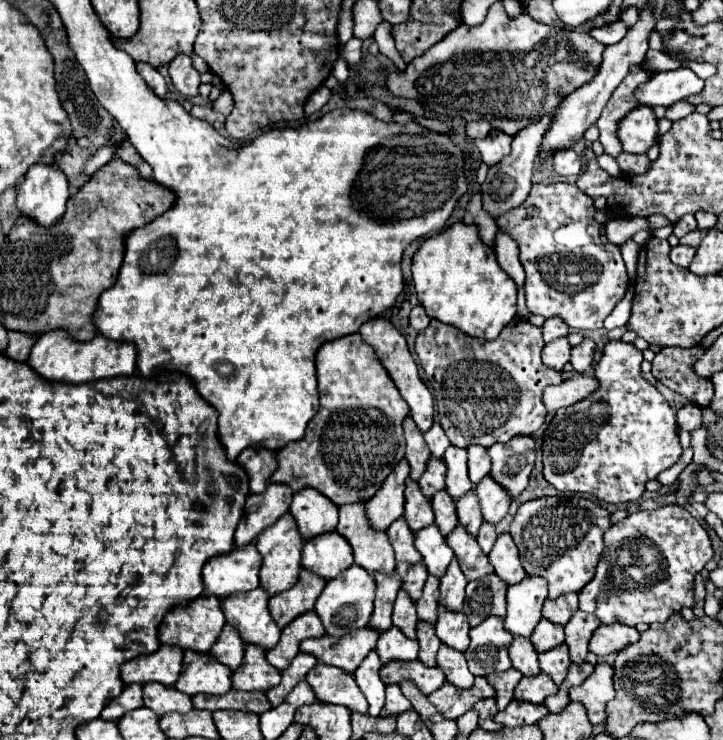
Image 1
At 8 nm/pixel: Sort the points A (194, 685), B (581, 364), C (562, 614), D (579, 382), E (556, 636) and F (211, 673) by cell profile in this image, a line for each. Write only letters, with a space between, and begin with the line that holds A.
A F
B
C
D
E

